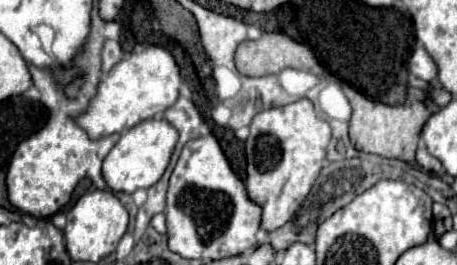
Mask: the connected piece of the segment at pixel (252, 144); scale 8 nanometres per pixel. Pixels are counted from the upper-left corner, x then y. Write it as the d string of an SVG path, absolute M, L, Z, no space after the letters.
M300 99L284 107L258 113L250 123L250 135L246 139L246 193L262 207L262 229L274 231L282 227L306 195L310 193L324 161L330 141L330 125L316 117L310 99Z

